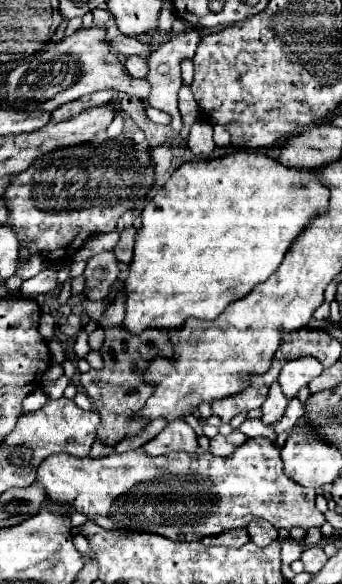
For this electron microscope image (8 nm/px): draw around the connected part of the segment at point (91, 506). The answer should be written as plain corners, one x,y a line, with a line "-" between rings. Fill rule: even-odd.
253,437
247,439
245,445
241,445
237,451
233,451
227,457
217,457
211,453
169,453
169,455
161,455
161,457
151,457
143,451
127,451
127,453
113,453
107,457
99,457
99,459
73,459
71,455
51,455
49,459
45,459
45,463
41,463
41,467
37,469
37,481
47,497
51,499
53,505
57,505
59,509
67,507
71,511
79,511
83,513
89,521
97,521
101,527
105,529
137,529
137,531
149,531
149,533
159,533
167,539
173,541
201,541
203,537
211,537
215,533
223,533
227,529
239,529
239,527
247,527
253,519
265,519
269,521
273,527
277,529
291,529
291,527
321,527
325,523
323,513
319,513
319,509
315,507
315,489
305,489
299,483
293,483
285,473
283,473
283,463
281,463
281,447
273,441
269,441
267,437

